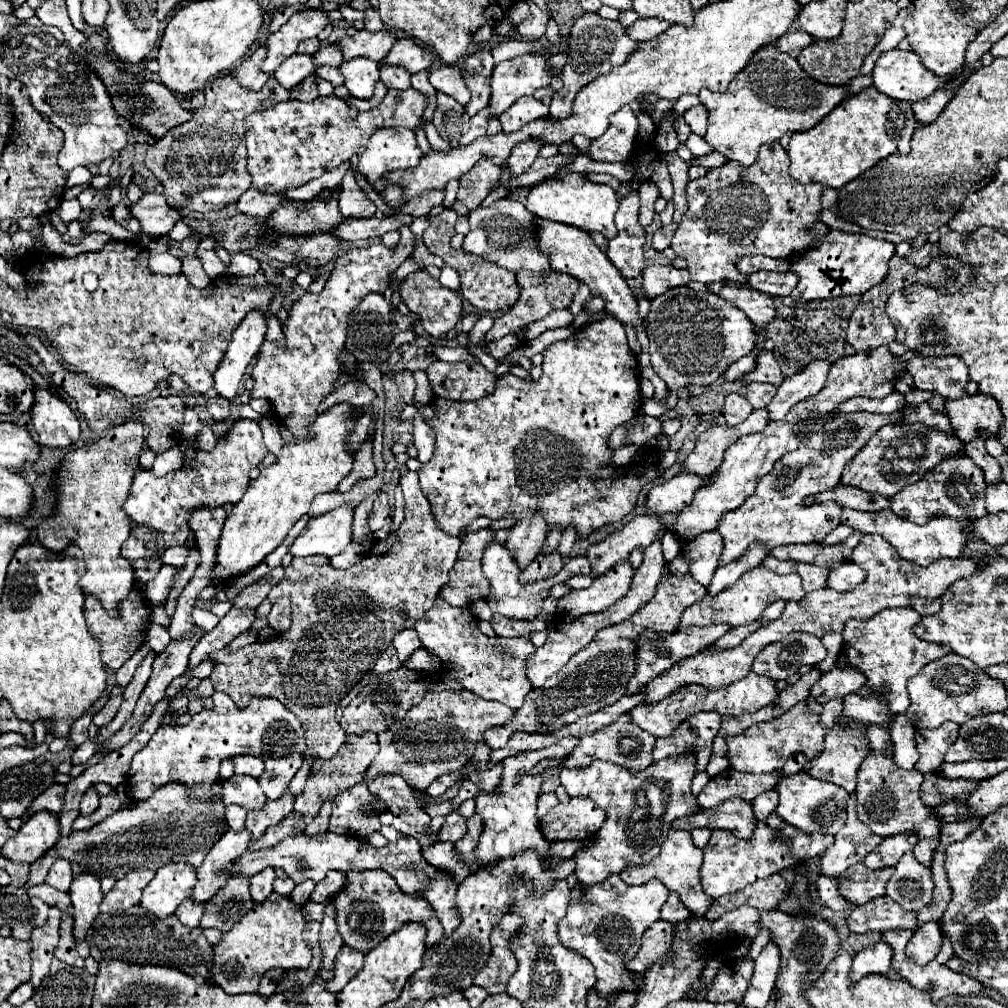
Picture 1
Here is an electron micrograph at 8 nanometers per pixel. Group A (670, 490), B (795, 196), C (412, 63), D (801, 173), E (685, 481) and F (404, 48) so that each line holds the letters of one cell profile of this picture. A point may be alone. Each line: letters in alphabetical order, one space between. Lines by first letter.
A E
B
C F
D

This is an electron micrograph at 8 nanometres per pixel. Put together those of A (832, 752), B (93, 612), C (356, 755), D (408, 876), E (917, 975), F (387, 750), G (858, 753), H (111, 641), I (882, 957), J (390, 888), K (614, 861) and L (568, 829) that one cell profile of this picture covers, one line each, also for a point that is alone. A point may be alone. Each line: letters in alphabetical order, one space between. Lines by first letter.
A G
B H
C
D
E
F
I
J
K
L

